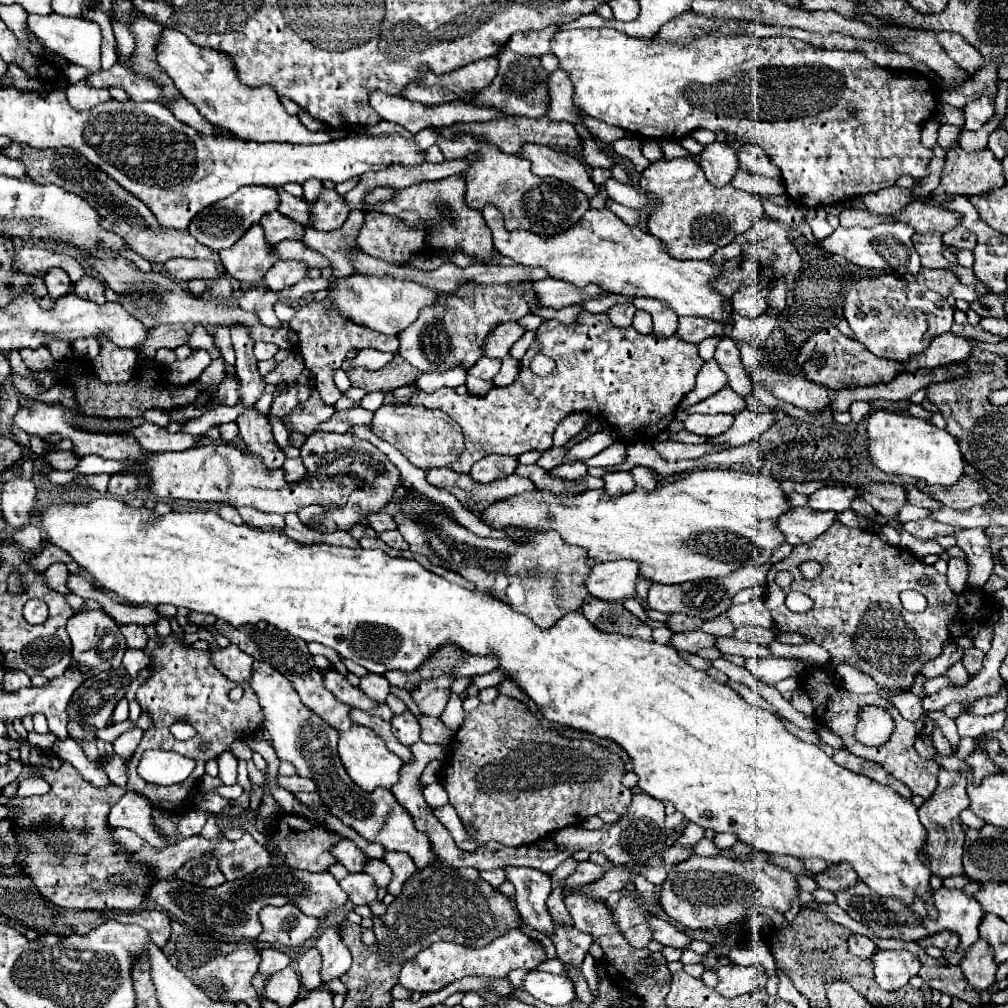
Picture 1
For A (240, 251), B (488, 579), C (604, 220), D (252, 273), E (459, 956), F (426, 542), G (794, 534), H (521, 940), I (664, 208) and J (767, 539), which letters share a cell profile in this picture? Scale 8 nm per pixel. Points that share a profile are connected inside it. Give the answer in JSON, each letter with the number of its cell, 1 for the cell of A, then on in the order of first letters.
{"A":1,"B":2,"C":3,"D":1,"E":4,"F":2,"G":5,"H":4,"I":6,"J":7}

